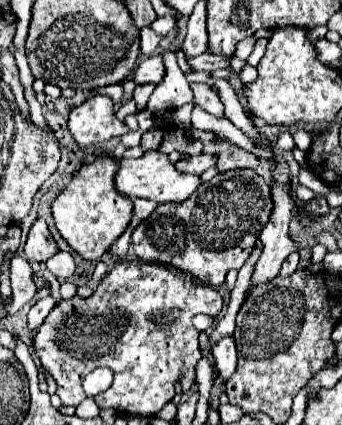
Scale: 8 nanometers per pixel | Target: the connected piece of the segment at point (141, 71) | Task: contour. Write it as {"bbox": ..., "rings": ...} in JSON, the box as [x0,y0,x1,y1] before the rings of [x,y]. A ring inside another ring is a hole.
{"bbox":[133,54,165,84],"rings":[[[153,54],[145,60],[141,60],[141,64],[137,66],[133,80],[135,84],[161,84],[165,76],[165,64],[163,64],[163,56],[161,54]]]}

